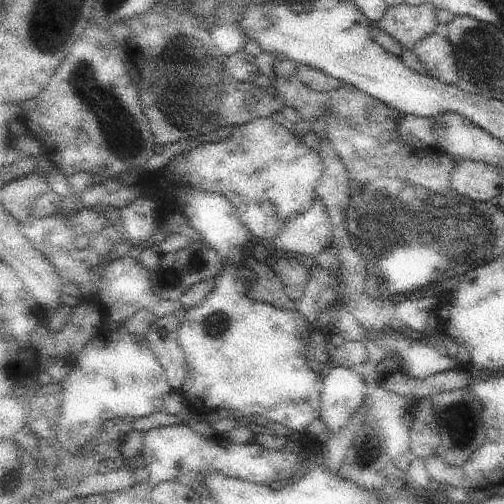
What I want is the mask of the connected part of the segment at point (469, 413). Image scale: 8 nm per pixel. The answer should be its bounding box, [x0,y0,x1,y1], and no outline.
[431,387,485,468]

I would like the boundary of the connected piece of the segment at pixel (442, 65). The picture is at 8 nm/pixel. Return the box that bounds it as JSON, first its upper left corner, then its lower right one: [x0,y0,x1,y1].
[413,33,460,85]

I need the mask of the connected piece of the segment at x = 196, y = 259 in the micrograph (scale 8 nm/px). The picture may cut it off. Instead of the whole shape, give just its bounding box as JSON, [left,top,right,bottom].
[149,240,222,301]

